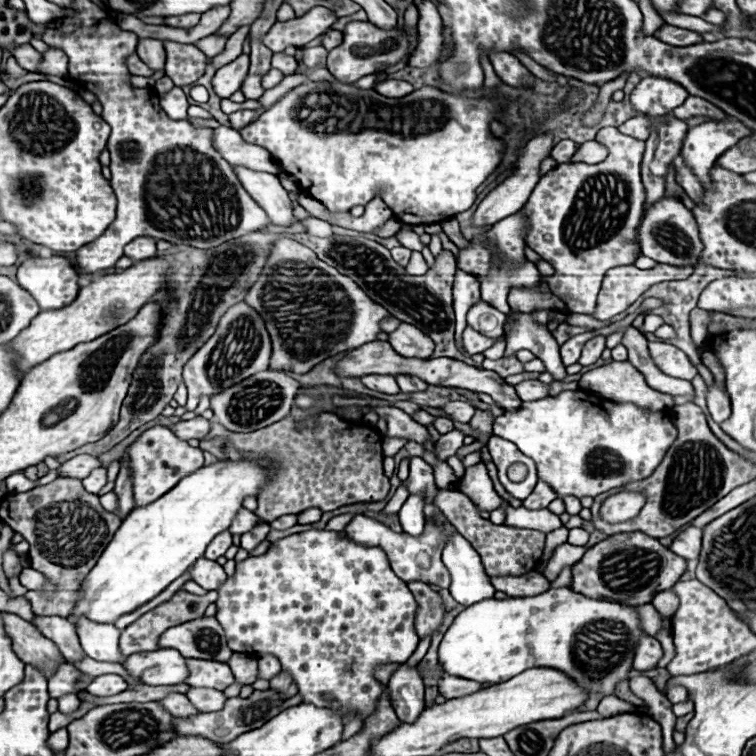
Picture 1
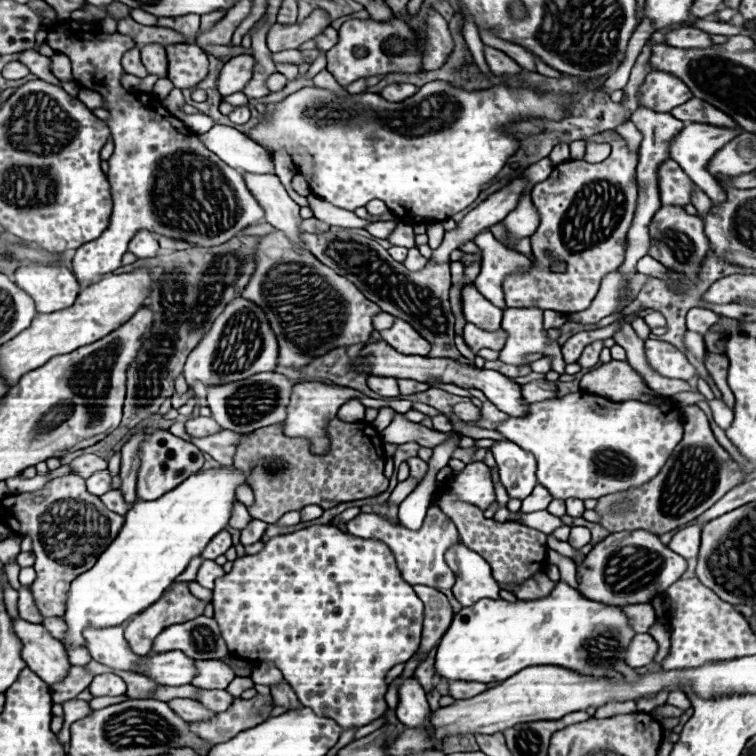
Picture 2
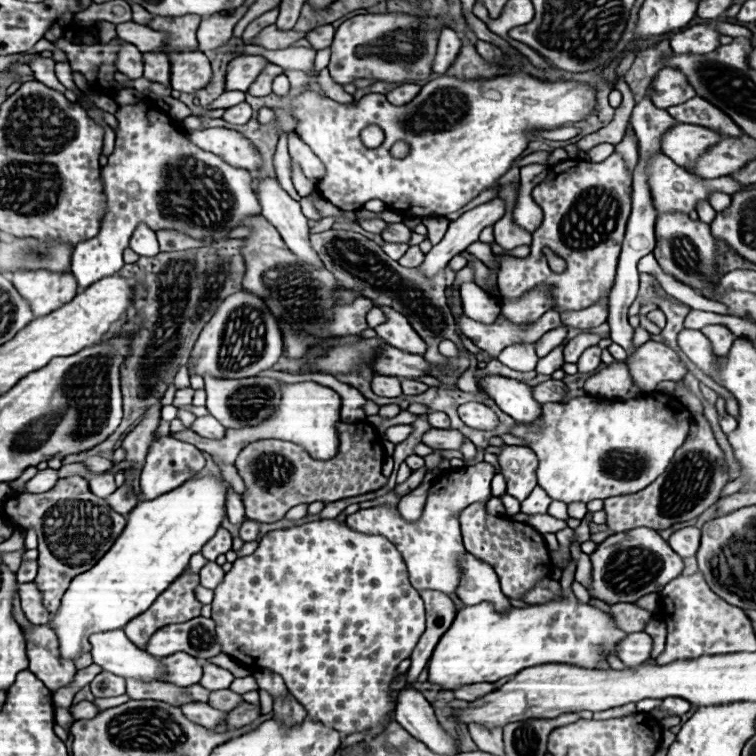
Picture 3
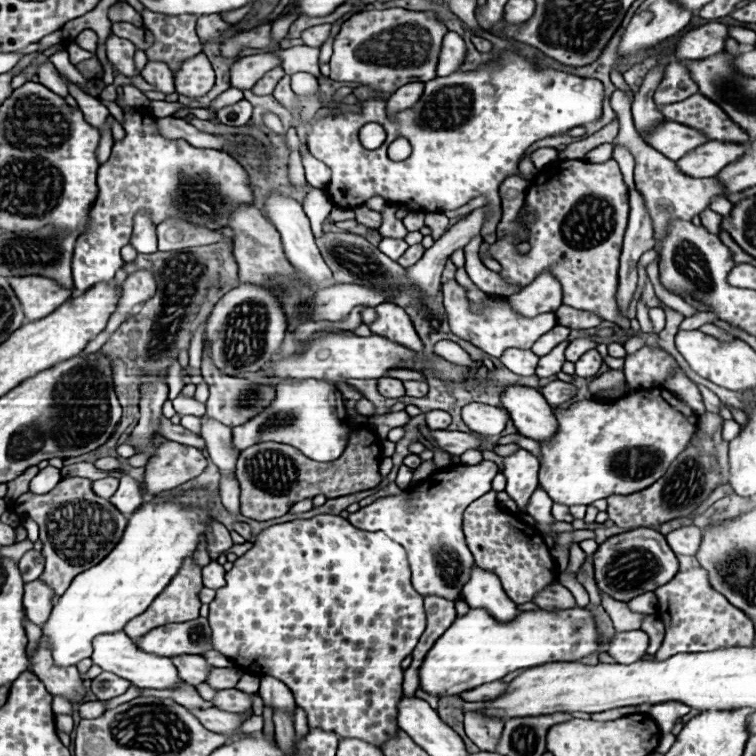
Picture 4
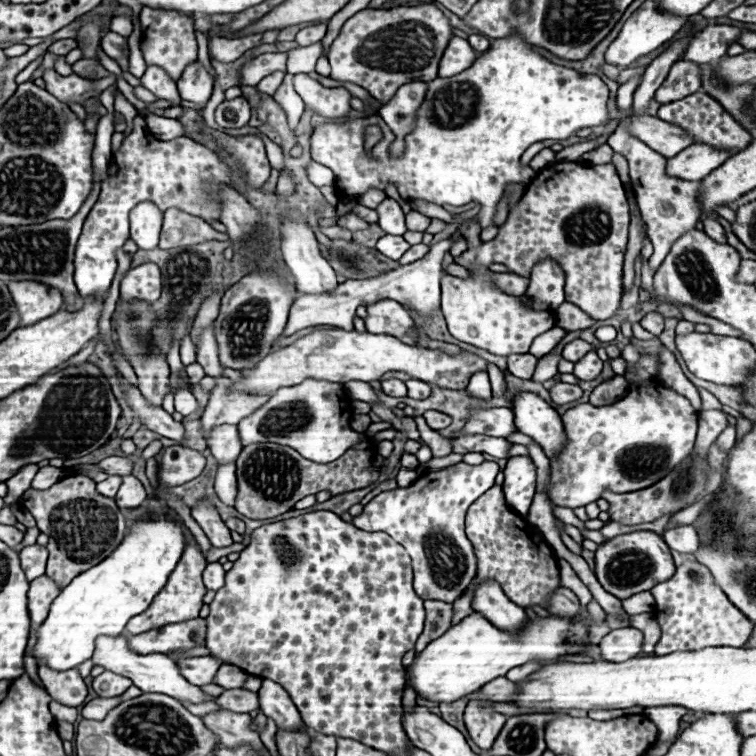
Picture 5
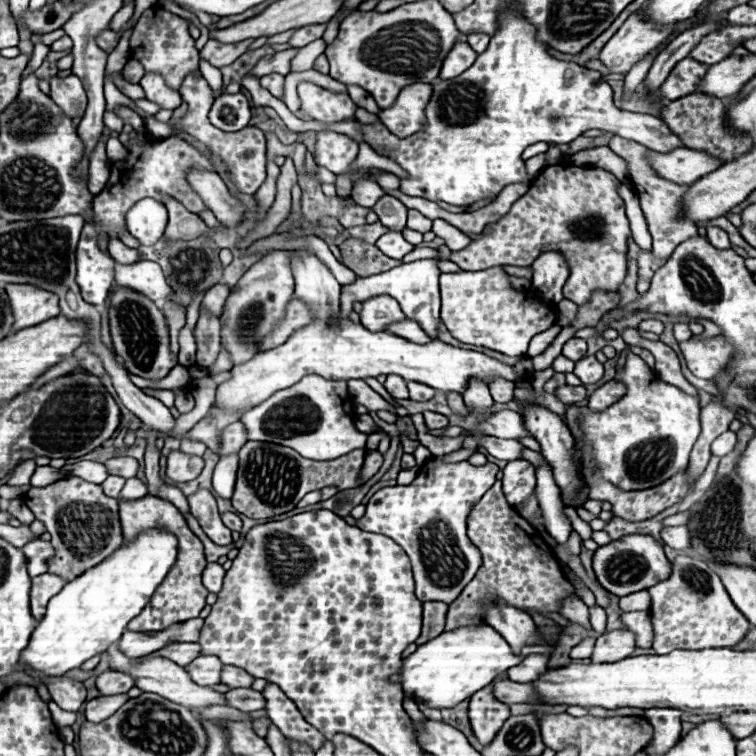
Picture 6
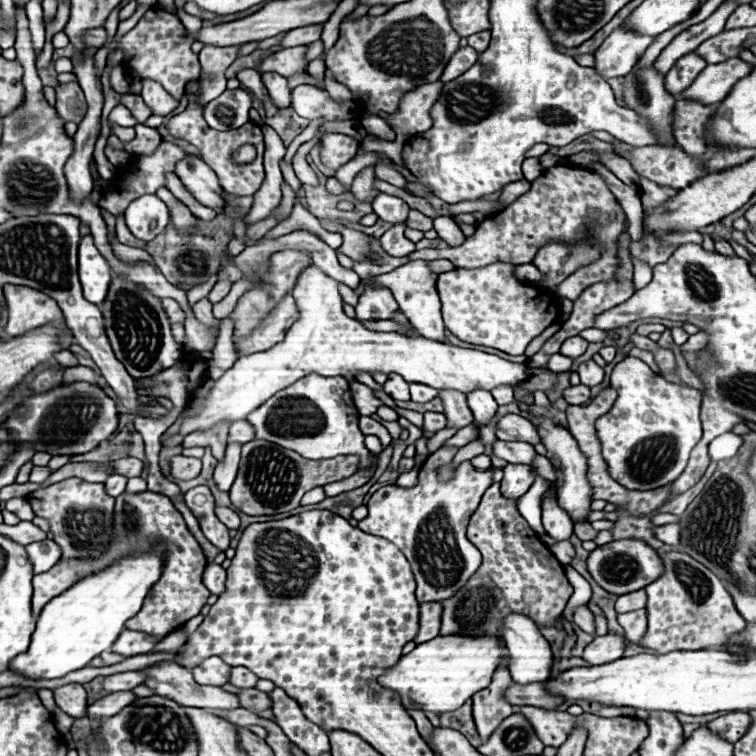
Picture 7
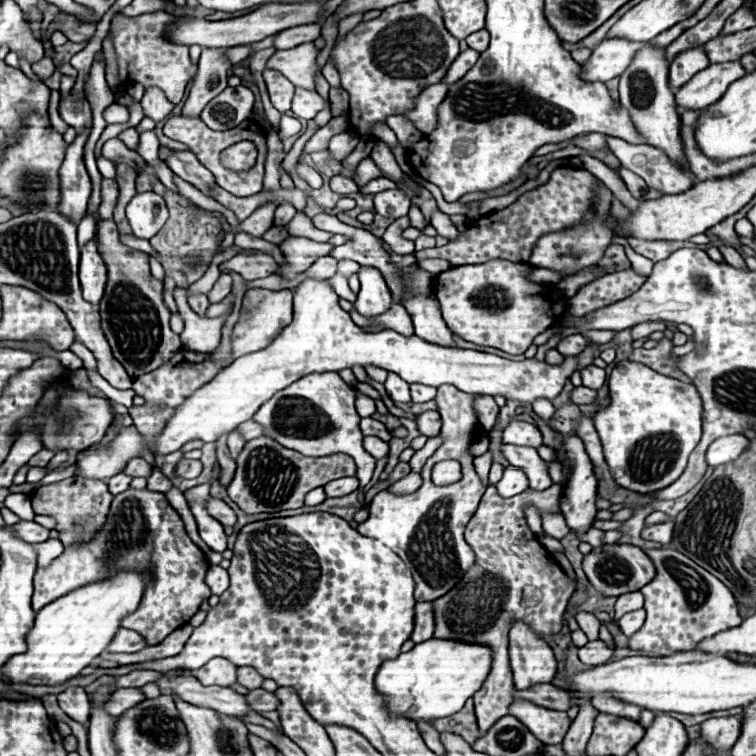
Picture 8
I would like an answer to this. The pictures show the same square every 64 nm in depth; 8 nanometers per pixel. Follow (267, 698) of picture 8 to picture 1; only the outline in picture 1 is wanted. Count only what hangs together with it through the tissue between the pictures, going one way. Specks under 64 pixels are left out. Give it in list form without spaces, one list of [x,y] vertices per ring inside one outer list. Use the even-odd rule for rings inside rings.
[[[188,690],[188,700],[200,710],[200,712],[216,712],[224,708],[224,702],[228,700],[224,692],[220,690]]]

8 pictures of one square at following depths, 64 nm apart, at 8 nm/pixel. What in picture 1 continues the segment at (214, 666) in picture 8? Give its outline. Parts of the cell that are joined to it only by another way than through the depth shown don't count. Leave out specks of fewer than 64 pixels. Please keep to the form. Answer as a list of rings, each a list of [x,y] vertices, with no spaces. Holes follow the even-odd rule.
[[[170,648],[132,654],[128,656],[124,668],[130,672],[130,676],[150,686],[184,684],[184,678],[188,678],[186,658],[178,650]]]

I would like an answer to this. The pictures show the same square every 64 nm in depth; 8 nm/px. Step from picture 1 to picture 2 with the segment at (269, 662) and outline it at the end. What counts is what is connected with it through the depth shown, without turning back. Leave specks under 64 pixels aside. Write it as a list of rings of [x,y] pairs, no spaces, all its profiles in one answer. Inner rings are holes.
[[[258,664],[252,670],[250,678],[254,680],[254,684],[264,684],[264,686],[270,686],[270,688],[282,682],[282,674],[274,664]]]

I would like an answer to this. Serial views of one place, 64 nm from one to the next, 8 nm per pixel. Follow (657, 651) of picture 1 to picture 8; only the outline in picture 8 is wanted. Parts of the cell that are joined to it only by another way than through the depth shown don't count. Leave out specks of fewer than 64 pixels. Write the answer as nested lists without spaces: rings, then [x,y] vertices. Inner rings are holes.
[[[602,640],[588,642],[586,646],[578,648],[578,658],[588,666],[600,666],[600,664],[608,662],[608,658],[612,658],[612,654],[614,654],[614,650],[606,648],[606,644]]]

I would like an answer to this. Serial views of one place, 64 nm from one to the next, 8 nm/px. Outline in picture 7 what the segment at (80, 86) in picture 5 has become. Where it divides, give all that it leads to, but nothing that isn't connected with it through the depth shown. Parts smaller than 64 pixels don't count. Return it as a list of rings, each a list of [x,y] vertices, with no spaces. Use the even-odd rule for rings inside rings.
[[[78,82],[56,86],[56,110],[64,122],[80,124],[86,114],[86,100]]]

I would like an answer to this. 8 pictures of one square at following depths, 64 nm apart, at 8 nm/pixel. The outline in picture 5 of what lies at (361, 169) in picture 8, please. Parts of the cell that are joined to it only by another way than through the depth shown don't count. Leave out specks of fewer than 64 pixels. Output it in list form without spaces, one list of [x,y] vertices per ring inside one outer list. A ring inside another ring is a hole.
[[[372,188],[372,190],[366,190],[360,198],[358,198],[358,204],[362,204],[362,206],[366,206],[366,208],[376,208],[382,200],[386,198],[386,194],[382,192],[382,190],[376,190],[376,188]]]

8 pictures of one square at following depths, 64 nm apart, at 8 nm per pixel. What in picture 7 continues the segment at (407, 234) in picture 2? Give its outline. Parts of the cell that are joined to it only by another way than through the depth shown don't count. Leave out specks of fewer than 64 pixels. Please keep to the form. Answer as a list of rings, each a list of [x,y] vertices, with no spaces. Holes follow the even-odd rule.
[[[380,192],[374,198],[372,208],[378,214],[378,218],[382,218],[382,220],[386,220],[390,224],[404,222],[406,216],[408,216],[408,212],[410,212],[410,206],[402,198],[392,196],[392,194],[384,194],[384,192]]]

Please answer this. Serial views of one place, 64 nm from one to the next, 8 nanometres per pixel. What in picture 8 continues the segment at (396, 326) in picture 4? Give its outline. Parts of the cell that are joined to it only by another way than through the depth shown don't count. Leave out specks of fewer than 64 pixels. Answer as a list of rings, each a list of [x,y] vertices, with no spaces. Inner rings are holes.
[[[362,266],[358,270],[358,278],[360,278],[360,292],[356,298],[356,310],[362,316],[378,316],[384,310],[390,308],[392,304],[392,296],[390,290],[380,274],[380,270],[372,268],[372,266]]]

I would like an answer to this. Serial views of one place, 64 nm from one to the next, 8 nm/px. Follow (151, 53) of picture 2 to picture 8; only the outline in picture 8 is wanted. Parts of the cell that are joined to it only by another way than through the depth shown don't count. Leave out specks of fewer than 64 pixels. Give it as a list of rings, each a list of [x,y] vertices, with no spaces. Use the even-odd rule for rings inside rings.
[[[148,88],[148,90],[144,92],[144,98],[142,98],[140,106],[142,106],[142,110],[144,110],[144,116],[152,118],[154,122],[164,120],[164,118],[168,116],[168,112],[172,112],[172,108],[174,108],[174,104],[168,102],[168,100],[164,98],[164,92],[158,90],[158,88]]]

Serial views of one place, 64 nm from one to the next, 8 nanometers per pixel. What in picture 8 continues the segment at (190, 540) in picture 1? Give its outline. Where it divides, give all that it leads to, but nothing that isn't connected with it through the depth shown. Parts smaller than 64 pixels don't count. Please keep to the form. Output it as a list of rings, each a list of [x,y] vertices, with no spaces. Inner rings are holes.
[[[124,572],[50,602],[36,614],[36,622],[26,634],[26,652],[12,656],[4,664],[2,676],[12,684],[30,686],[56,686],[78,676],[82,668],[90,666],[90,662],[106,650],[108,642],[120,628],[120,620],[138,608],[142,592],[144,578],[136,572]]]

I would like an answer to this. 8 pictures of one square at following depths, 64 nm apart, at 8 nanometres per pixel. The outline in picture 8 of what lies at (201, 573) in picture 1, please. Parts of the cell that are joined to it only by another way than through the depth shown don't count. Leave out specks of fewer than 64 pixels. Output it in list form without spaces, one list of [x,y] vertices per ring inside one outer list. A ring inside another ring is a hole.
[[[210,566],[208,574],[206,574],[206,584],[210,586],[212,594],[220,596],[226,588],[228,588],[228,572],[222,566]]]

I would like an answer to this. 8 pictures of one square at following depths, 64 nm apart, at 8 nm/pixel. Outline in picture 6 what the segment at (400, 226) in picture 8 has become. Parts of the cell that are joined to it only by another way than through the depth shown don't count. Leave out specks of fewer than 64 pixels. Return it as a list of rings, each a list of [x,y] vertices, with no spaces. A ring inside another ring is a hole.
[[[390,230],[390,232],[386,232],[384,236],[380,236],[378,242],[376,242],[376,246],[378,246],[386,256],[390,256],[390,258],[394,258],[394,260],[402,260],[408,252],[414,250],[414,246],[402,238],[402,232],[396,232],[396,230]]]

